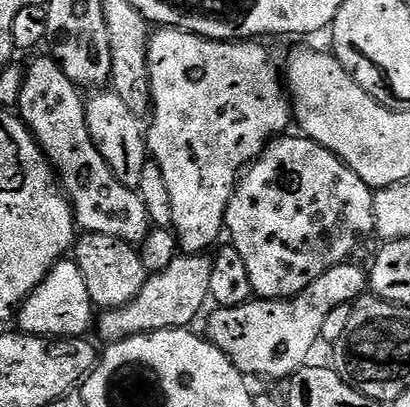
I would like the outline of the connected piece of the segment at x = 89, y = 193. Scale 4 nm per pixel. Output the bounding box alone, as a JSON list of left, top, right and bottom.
[16,56,150,244]

